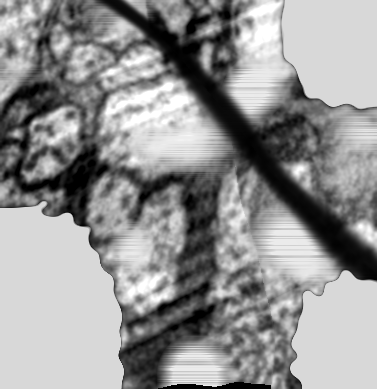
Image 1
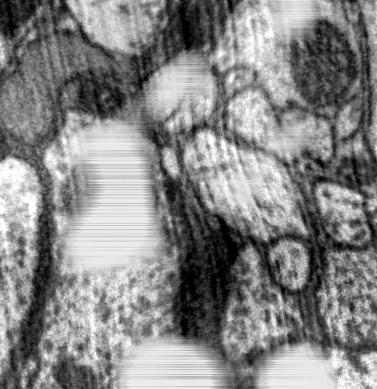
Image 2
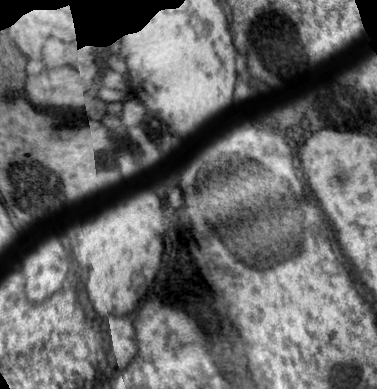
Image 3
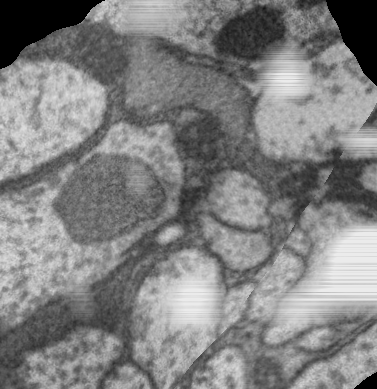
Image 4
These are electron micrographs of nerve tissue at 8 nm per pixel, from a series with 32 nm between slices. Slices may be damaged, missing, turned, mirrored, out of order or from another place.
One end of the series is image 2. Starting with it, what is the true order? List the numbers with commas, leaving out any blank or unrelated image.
2, 4, 3, 1

